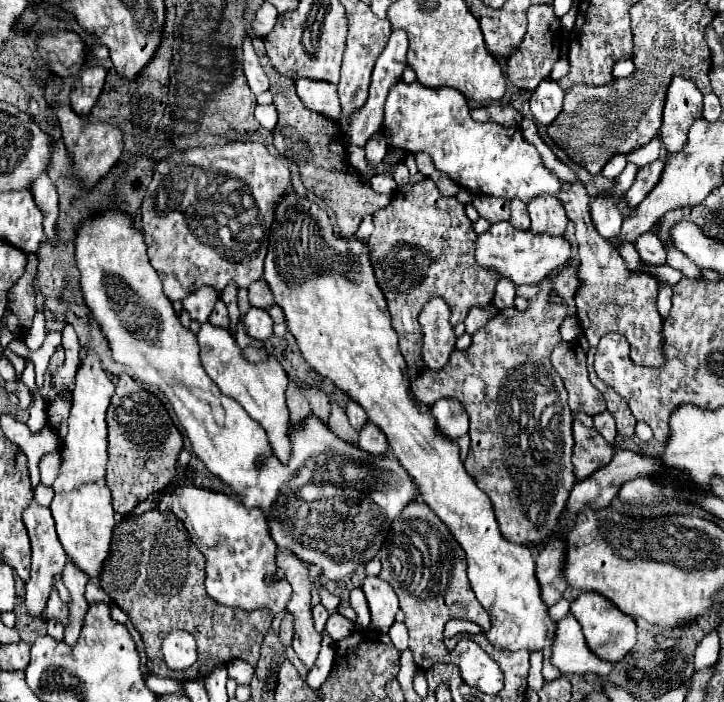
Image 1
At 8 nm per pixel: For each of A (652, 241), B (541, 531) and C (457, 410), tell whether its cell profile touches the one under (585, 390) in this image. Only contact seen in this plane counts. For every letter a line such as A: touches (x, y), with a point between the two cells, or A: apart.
A: apart
B: touches (560, 378)
C: apart

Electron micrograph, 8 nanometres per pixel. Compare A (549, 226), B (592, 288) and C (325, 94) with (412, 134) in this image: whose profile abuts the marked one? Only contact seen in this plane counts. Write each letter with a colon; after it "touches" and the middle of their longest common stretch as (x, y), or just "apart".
A: touches (543, 194)
B: touches (540, 156)
C: apart

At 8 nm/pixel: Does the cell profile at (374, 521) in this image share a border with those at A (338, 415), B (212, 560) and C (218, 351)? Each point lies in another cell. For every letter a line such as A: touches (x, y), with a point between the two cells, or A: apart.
A: touches (338, 435)
B: touches (265, 517)
C: touches (244, 409)

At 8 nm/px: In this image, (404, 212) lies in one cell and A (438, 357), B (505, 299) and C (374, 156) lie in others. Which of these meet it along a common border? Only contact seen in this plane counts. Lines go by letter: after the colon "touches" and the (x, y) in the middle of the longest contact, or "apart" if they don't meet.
A: touches (421, 328)
B: touches (494, 291)
C: apart

